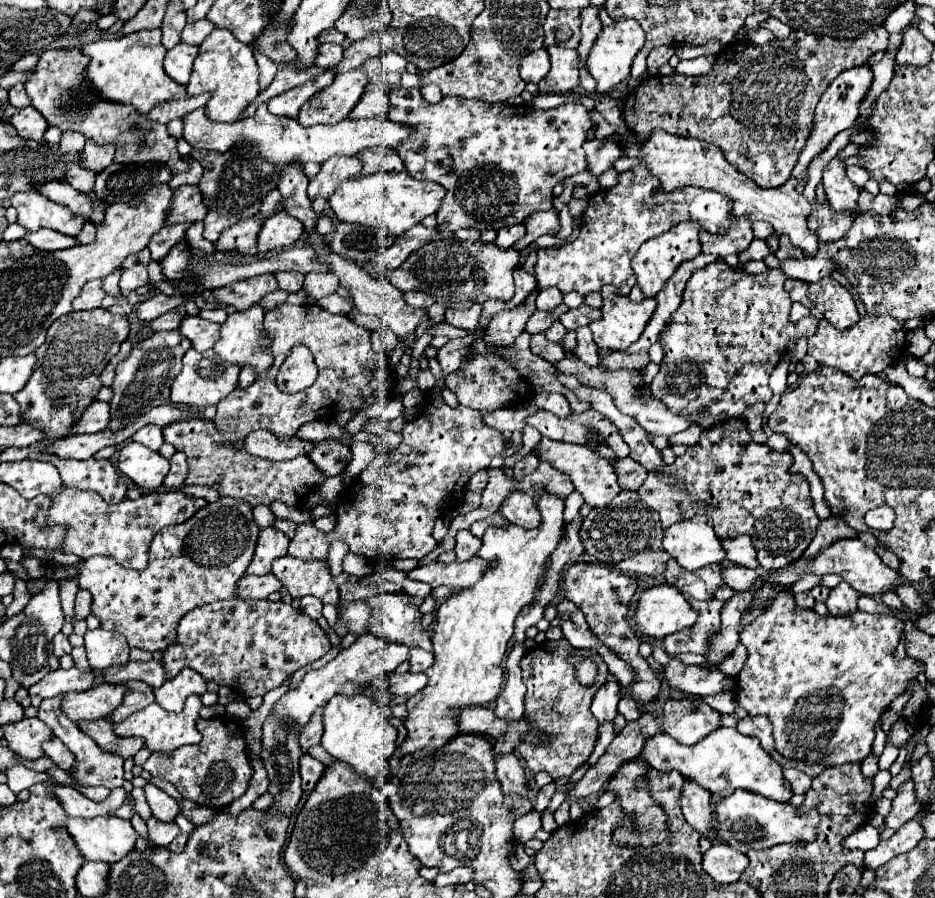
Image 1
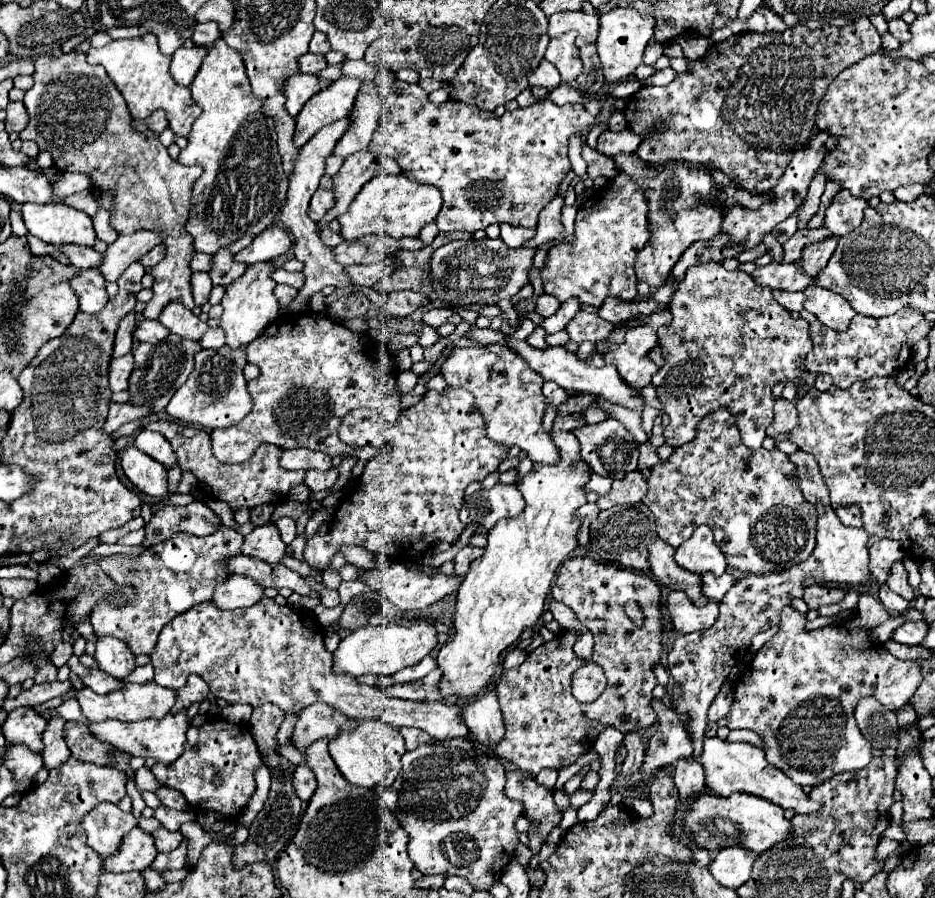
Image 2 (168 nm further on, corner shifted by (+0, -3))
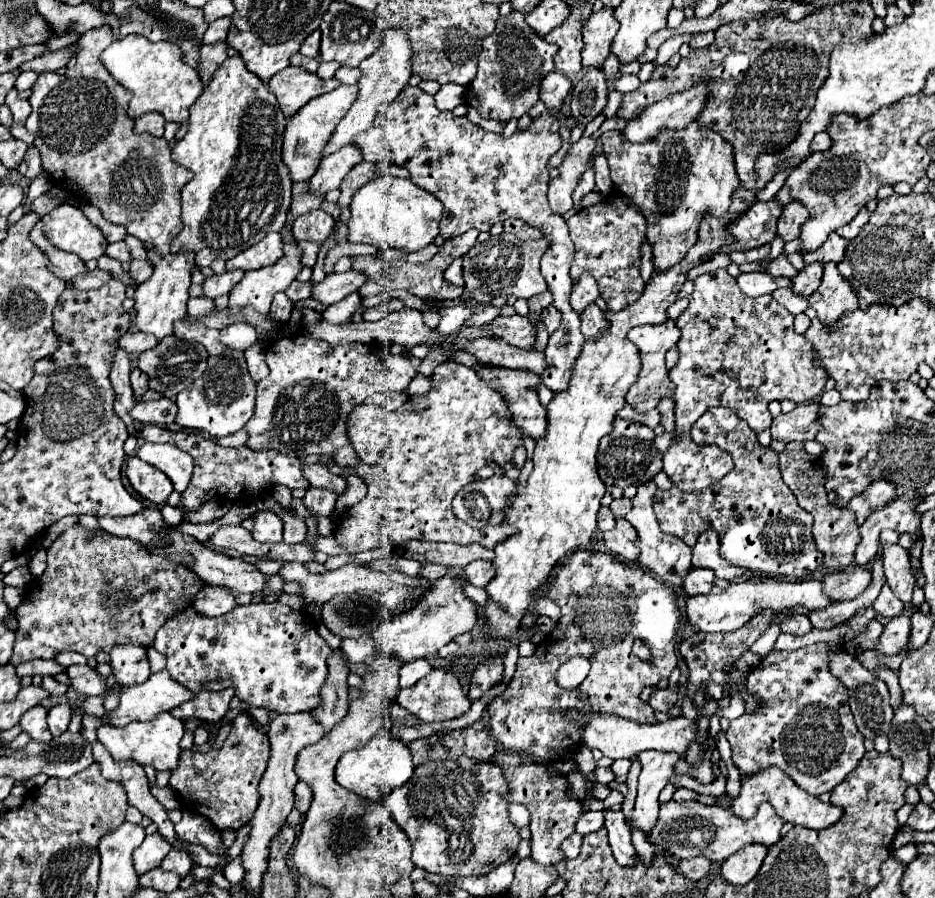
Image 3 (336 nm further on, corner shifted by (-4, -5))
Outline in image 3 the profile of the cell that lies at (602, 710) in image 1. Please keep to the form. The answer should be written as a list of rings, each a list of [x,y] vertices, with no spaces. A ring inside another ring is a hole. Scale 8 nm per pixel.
[[[604,811],[606,821],[604,827],[608,831],[608,839],[610,839],[610,847],[614,853],[614,859],[622,865],[622,867],[632,867],[636,865],[636,851],[632,845],[632,835],[630,829],[624,823],[624,815],[618,811]]]

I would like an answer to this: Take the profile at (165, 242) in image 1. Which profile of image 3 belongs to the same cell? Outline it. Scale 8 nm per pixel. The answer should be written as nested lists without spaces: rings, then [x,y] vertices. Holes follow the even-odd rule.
[[[136,259],[128,265],[128,271],[130,271],[130,275],[132,275],[138,283],[144,283],[146,279],[152,277],[152,265],[148,265],[148,263],[144,263],[144,261],[136,261]]]

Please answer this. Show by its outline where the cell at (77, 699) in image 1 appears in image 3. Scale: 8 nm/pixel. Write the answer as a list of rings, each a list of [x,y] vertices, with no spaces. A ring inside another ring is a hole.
[[[168,671],[152,673],[148,681],[120,691],[120,707],[110,715],[112,725],[128,725],[132,721],[154,719],[160,711],[170,711],[194,697],[192,691],[176,683]]]

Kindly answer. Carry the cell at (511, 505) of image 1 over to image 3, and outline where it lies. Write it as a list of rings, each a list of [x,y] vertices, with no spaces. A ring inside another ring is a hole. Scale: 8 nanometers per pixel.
[[[506,475],[472,481],[456,493],[452,501],[452,511],[458,519],[476,529],[486,525],[498,525],[504,519],[506,499],[514,493],[514,489],[514,481]]]

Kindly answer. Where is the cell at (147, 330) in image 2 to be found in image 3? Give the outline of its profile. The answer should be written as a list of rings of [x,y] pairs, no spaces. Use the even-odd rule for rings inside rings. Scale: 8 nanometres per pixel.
[[[128,331],[118,339],[120,349],[124,349],[126,353],[138,353],[138,355],[156,347],[156,343],[158,341],[156,341],[154,335],[148,335],[148,333],[142,333],[142,331]]]

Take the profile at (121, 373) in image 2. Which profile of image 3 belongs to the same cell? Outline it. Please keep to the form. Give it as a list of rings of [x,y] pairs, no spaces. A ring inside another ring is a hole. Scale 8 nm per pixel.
[[[136,367],[136,369],[132,369],[132,373],[130,373],[130,381],[132,381],[134,397],[140,399],[140,397],[148,391],[148,375]]]

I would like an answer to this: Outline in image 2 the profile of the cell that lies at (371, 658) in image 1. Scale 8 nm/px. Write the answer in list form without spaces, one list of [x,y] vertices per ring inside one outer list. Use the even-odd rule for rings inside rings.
[[[416,619],[414,625],[402,627],[402,625],[382,625],[382,627],[362,627],[356,629],[352,635],[340,641],[338,649],[334,651],[334,665],[332,671],[336,675],[394,675],[396,671],[420,663],[434,647],[436,647],[436,629],[424,619]]]

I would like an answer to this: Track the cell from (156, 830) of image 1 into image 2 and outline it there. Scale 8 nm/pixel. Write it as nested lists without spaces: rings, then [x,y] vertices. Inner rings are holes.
[[[156,829],[152,833],[152,837],[154,837],[154,843],[156,843],[156,849],[162,851],[162,853],[176,849],[176,845],[182,841],[180,831],[166,831],[166,829]]]

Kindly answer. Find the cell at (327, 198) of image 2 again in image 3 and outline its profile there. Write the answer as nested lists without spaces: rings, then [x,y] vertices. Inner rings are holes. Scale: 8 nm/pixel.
[[[316,209],[308,215],[298,217],[292,225],[292,233],[296,241],[314,241],[322,247],[332,233],[332,225],[334,225],[334,219],[322,209]]]

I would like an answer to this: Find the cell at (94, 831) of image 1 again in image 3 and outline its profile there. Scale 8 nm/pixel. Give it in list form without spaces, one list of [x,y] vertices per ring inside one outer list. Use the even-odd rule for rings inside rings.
[[[160,833],[146,835],[144,843],[134,851],[134,869],[138,875],[160,867],[162,859],[168,855],[172,845],[162,839]]]

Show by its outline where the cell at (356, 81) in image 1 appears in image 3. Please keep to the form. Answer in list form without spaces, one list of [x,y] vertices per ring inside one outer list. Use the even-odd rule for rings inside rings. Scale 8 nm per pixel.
[[[340,85],[338,89],[312,99],[312,103],[306,103],[296,115],[290,117],[284,131],[282,161],[290,171],[292,183],[308,181],[316,173],[316,169],[320,167],[320,159],[322,159],[320,155],[326,143],[330,141],[336,125],[348,113],[348,107],[356,101],[356,97],[358,97],[358,85]]]

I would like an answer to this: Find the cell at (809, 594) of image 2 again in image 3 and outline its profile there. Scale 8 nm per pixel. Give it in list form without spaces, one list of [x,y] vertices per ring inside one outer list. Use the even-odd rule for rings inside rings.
[[[848,567],[848,571],[834,571],[822,579],[824,591],[832,595],[832,599],[854,599],[860,595],[872,581],[872,571],[866,567]]]

